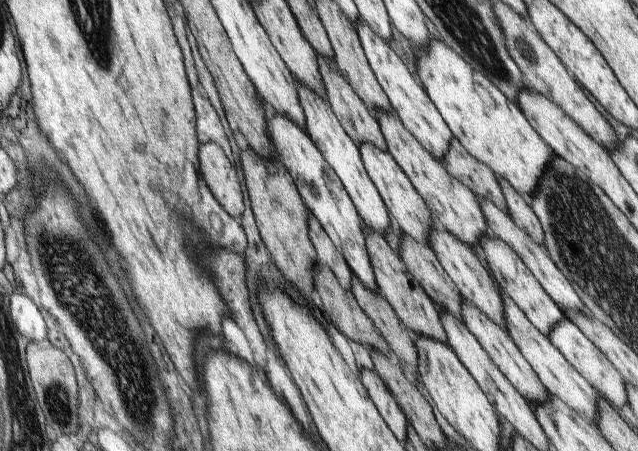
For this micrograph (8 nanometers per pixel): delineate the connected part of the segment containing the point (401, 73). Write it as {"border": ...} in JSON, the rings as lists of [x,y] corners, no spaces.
{"border":[[[360,18],[358,19],[358,35],[361,36],[362,47],[365,47],[365,55],[372,65],[373,72],[376,73],[377,80],[380,81],[386,96],[389,97],[390,104],[393,105],[401,123],[418,139],[418,143],[422,143],[422,147],[428,149],[438,159],[442,159],[442,164],[444,164],[452,146],[452,133],[442,115],[438,113],[438,109],[434,107],[426,91],[414,81],[404,61],[390,49],[390,45],[382,39],[382,36],[378,36]]]}

